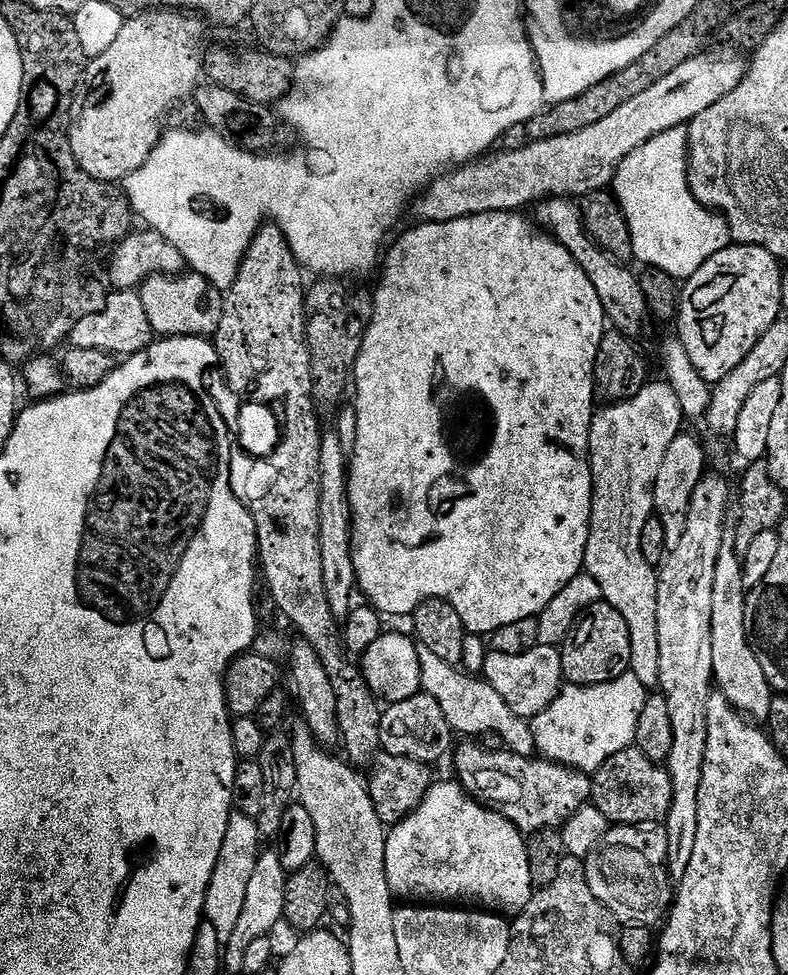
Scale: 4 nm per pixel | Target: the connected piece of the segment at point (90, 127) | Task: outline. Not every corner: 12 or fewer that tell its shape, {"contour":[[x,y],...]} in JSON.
{"contour":[[195,15],[125,21],[87,63],[68,145],[122,182],[201,83]]}

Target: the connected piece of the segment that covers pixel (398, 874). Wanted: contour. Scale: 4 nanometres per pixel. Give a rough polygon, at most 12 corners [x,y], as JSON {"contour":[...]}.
{"contour":[[433,783],[386,836],[404,902],[519,914],[525,833]]}

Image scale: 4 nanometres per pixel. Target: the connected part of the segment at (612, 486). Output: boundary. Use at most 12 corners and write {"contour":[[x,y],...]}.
{"contour":[[649,382],[593,415],[584,568],[658,670],[652,487],[686,417]]}

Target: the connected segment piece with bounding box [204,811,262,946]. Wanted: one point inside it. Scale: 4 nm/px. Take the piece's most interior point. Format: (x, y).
(226, 894)

